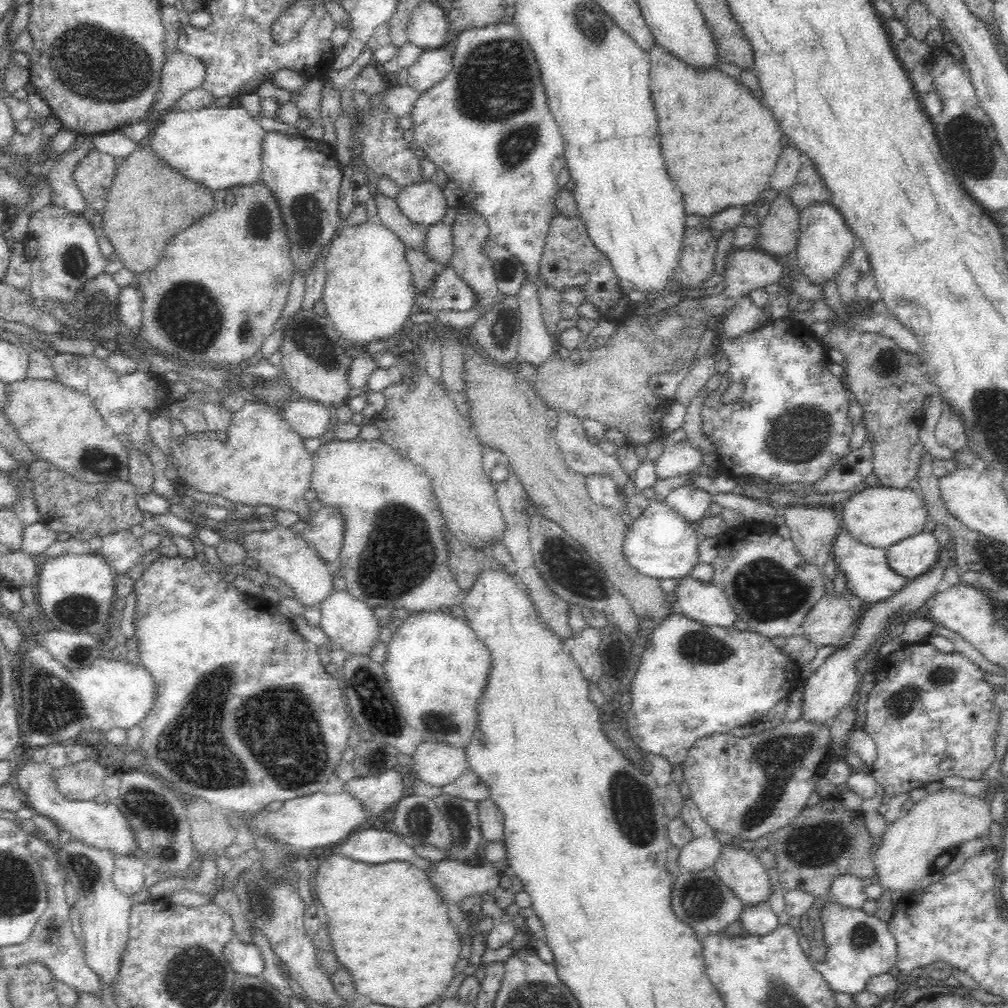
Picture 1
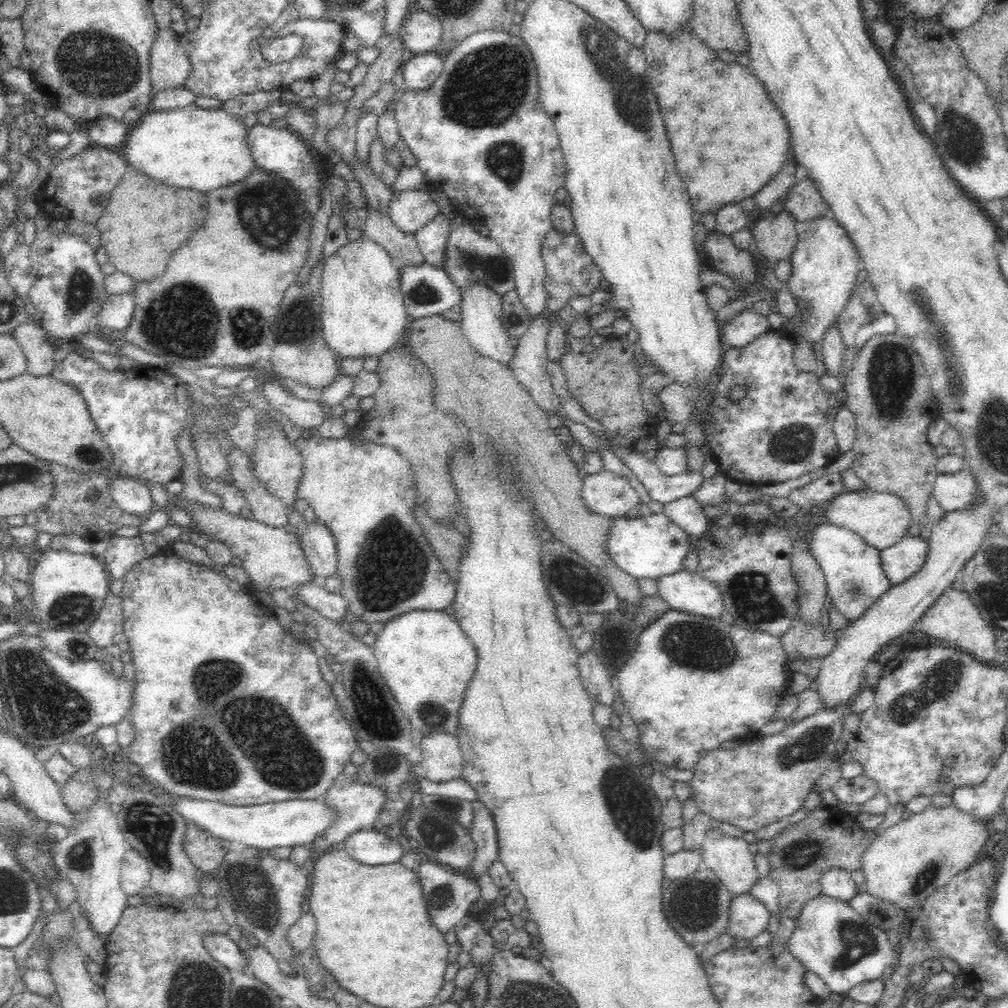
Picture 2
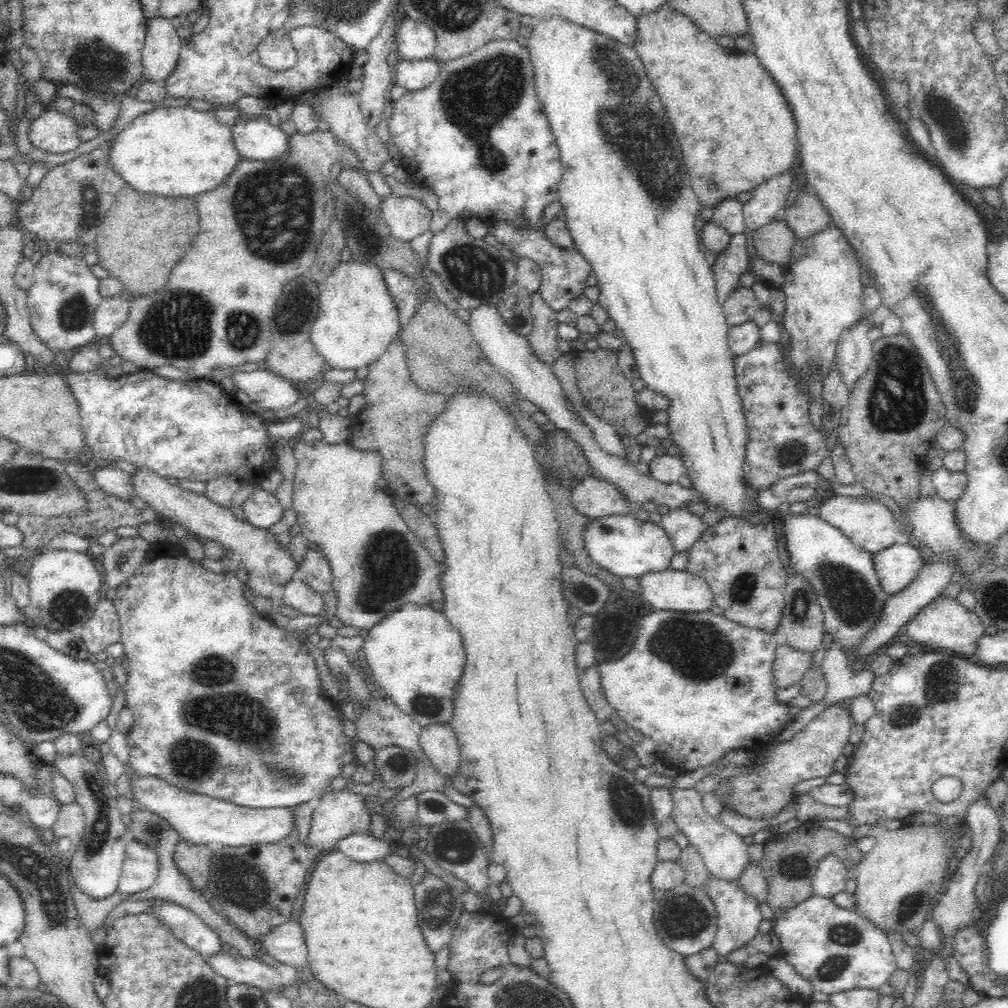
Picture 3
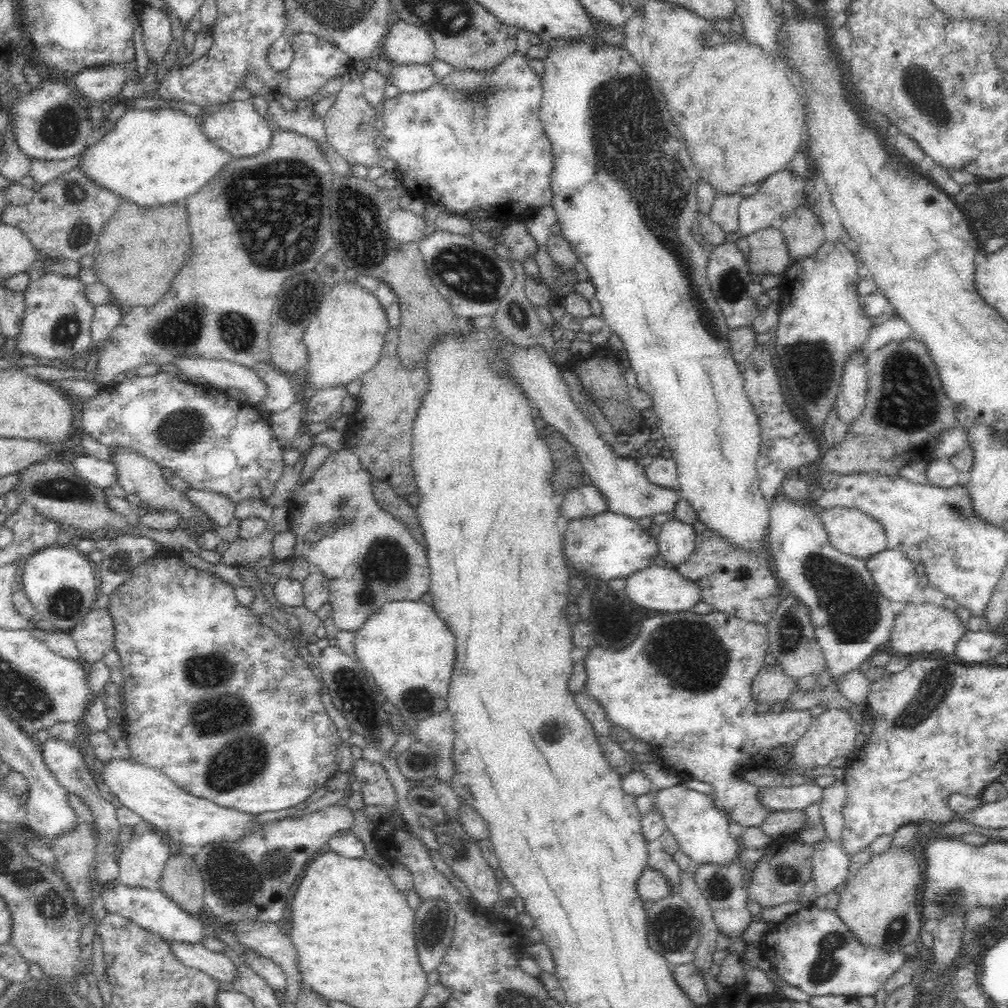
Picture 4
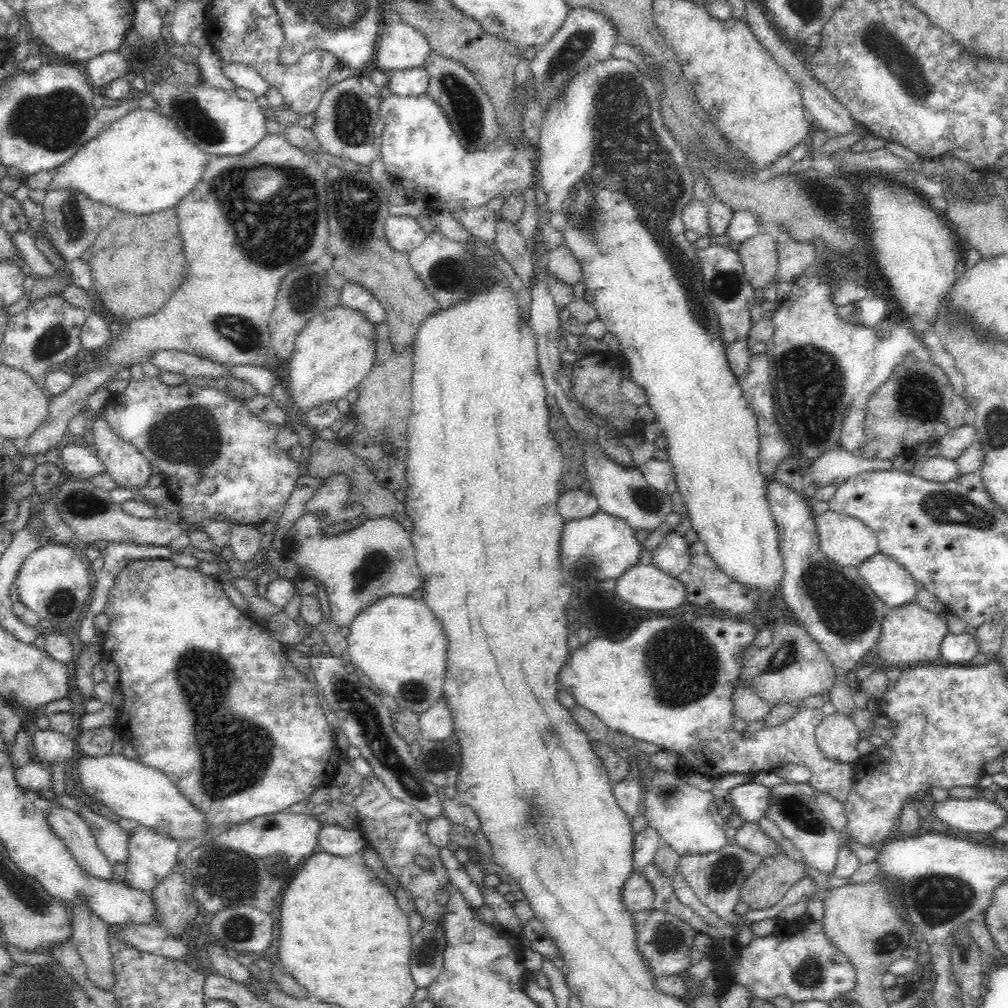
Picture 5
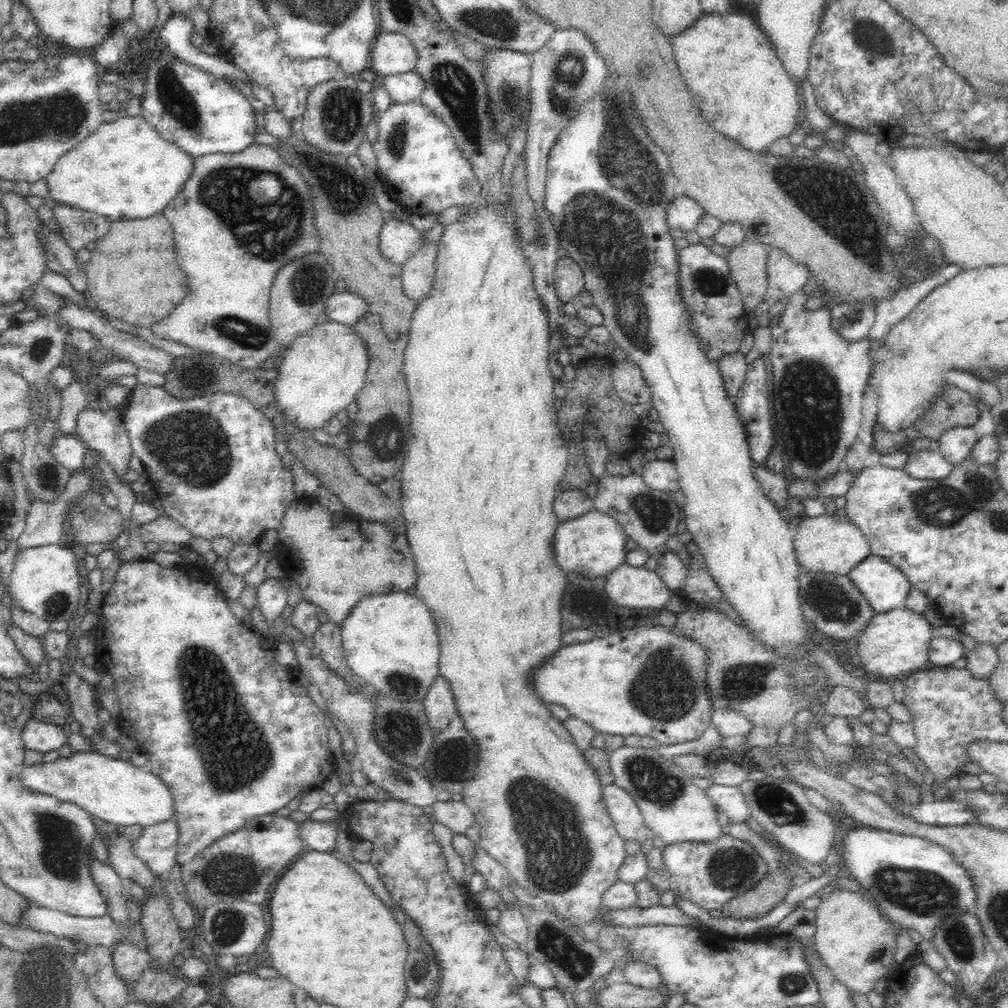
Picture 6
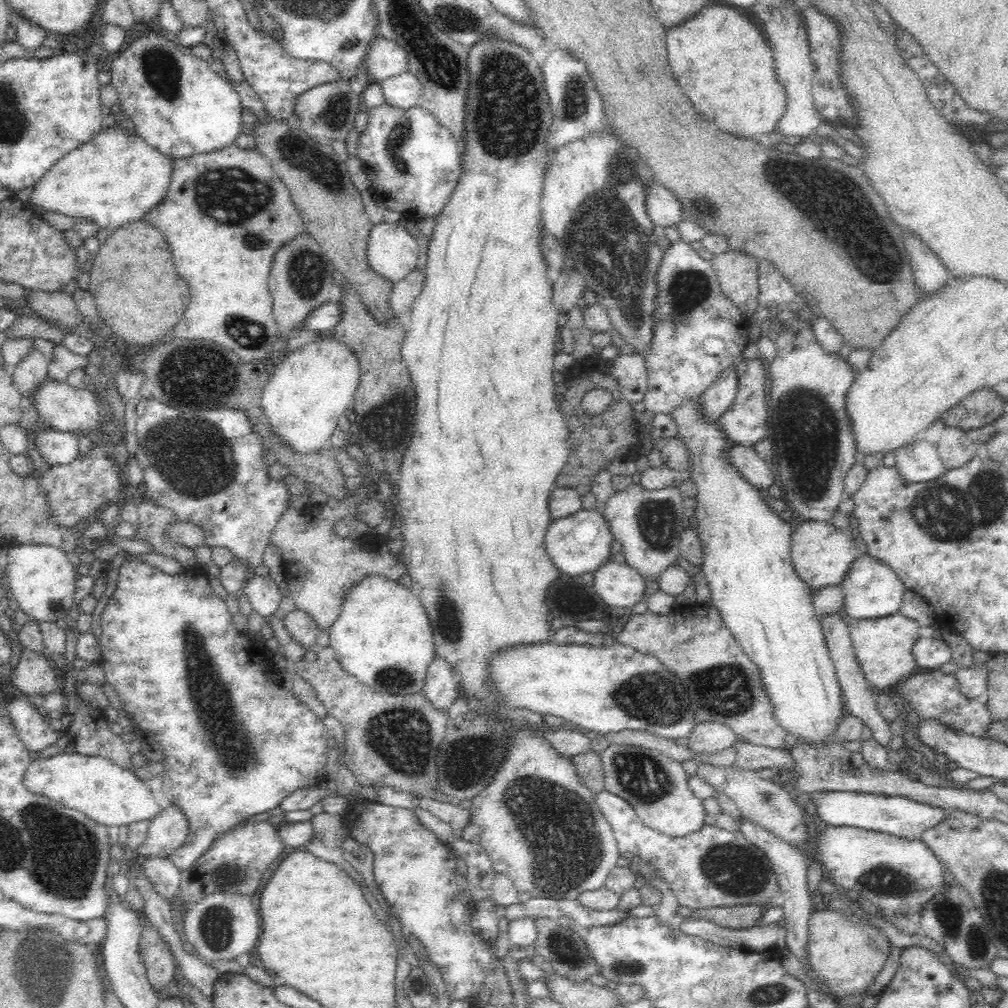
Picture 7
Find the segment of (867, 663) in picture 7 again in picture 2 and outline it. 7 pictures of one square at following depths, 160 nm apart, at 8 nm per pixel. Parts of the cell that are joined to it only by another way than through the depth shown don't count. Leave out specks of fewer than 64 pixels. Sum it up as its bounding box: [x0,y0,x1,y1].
[918,586,996,664]

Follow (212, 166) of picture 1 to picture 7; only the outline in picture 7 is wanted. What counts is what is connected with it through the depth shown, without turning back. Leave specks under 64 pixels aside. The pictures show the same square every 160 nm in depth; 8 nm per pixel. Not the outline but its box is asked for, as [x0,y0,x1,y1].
[28,122,174,228]

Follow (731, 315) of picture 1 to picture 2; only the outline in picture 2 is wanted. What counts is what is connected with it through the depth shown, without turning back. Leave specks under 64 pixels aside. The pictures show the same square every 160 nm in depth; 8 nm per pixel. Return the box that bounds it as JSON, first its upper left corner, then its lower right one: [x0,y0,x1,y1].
[719,308,770,348]

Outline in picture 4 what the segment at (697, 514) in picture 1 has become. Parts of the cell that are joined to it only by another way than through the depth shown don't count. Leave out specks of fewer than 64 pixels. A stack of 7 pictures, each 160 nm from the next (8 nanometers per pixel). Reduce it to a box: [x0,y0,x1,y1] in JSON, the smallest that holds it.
[657,517,696,566]

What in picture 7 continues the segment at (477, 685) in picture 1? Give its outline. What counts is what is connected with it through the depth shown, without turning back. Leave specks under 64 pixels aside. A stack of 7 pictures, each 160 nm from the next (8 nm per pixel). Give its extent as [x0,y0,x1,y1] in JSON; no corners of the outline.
[328,576,437,695]

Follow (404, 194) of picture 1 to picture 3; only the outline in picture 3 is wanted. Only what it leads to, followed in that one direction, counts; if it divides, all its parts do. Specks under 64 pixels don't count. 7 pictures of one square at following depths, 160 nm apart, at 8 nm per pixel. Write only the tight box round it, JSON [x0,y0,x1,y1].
[380,193,433,242]

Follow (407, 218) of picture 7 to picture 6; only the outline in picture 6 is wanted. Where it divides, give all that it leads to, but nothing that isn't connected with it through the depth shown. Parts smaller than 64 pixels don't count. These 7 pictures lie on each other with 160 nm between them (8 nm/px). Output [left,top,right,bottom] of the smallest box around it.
[373,101,482,214]

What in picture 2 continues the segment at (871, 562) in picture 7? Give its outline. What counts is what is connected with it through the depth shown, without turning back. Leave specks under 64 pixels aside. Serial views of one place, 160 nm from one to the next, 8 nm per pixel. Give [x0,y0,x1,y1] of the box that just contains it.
[881,535,929,585]

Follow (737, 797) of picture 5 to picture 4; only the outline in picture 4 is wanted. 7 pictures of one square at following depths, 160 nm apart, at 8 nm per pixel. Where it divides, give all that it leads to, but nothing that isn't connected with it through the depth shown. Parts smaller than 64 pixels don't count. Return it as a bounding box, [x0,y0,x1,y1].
[758,781,824,811]

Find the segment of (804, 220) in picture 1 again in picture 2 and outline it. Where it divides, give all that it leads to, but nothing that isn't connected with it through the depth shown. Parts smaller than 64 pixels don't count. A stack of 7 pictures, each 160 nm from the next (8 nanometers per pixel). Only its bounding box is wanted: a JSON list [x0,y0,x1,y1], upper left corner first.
[788,214,859,343]

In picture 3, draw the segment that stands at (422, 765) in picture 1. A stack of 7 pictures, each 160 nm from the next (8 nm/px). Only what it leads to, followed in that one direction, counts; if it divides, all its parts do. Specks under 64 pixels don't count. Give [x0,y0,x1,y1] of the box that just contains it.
[420,724,461,778]

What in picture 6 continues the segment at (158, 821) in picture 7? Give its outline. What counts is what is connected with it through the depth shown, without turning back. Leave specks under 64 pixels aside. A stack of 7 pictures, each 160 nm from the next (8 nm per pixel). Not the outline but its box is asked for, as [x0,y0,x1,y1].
[133,820,179,878]

